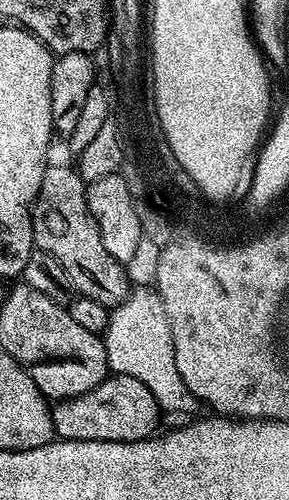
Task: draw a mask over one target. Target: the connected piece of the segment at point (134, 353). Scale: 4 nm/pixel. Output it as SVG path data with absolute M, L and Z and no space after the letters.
M136 287L109 313L104 331L109 369L119 376L138 379L152 394L161 411L184 414L198 408L198 401L182 381L174 359L173 335L159 293L151 287Z

